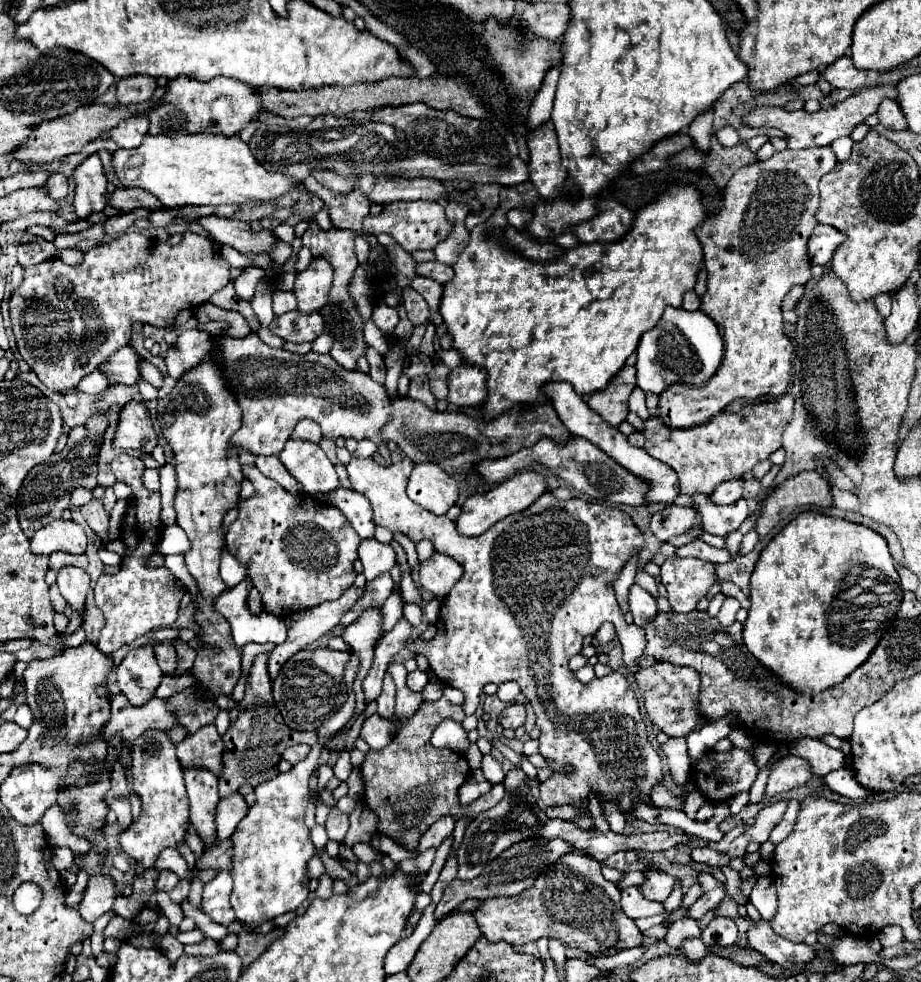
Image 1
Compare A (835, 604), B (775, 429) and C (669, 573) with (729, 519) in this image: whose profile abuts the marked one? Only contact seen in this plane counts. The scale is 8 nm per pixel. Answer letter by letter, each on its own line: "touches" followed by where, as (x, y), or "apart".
A: apart
B: touches (701, 493)
C: apart

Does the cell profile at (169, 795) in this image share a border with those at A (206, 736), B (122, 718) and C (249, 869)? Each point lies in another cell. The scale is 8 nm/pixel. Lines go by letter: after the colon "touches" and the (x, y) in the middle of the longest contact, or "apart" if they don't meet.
A: touches (178, 757)
B: touches (149, 729)
C: apart

